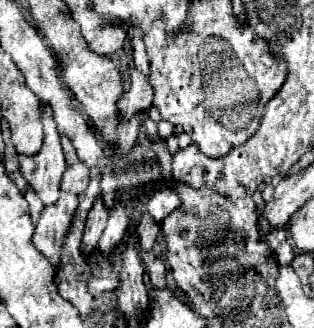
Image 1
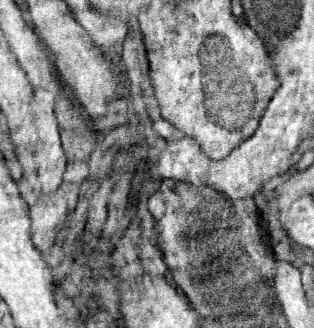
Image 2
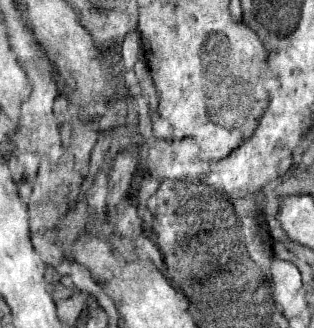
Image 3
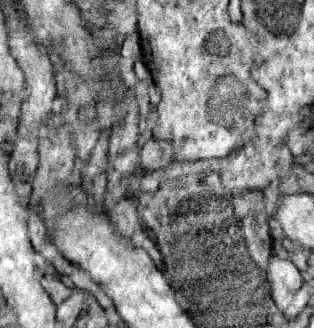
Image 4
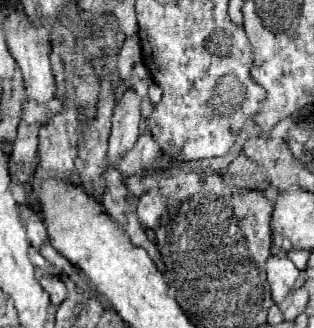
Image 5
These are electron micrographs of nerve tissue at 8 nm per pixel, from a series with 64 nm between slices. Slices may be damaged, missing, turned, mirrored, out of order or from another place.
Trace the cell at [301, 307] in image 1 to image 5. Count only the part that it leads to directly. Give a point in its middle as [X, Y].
[282, 273]

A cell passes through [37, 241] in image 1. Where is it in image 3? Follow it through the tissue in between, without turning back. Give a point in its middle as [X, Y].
[56, 192]

